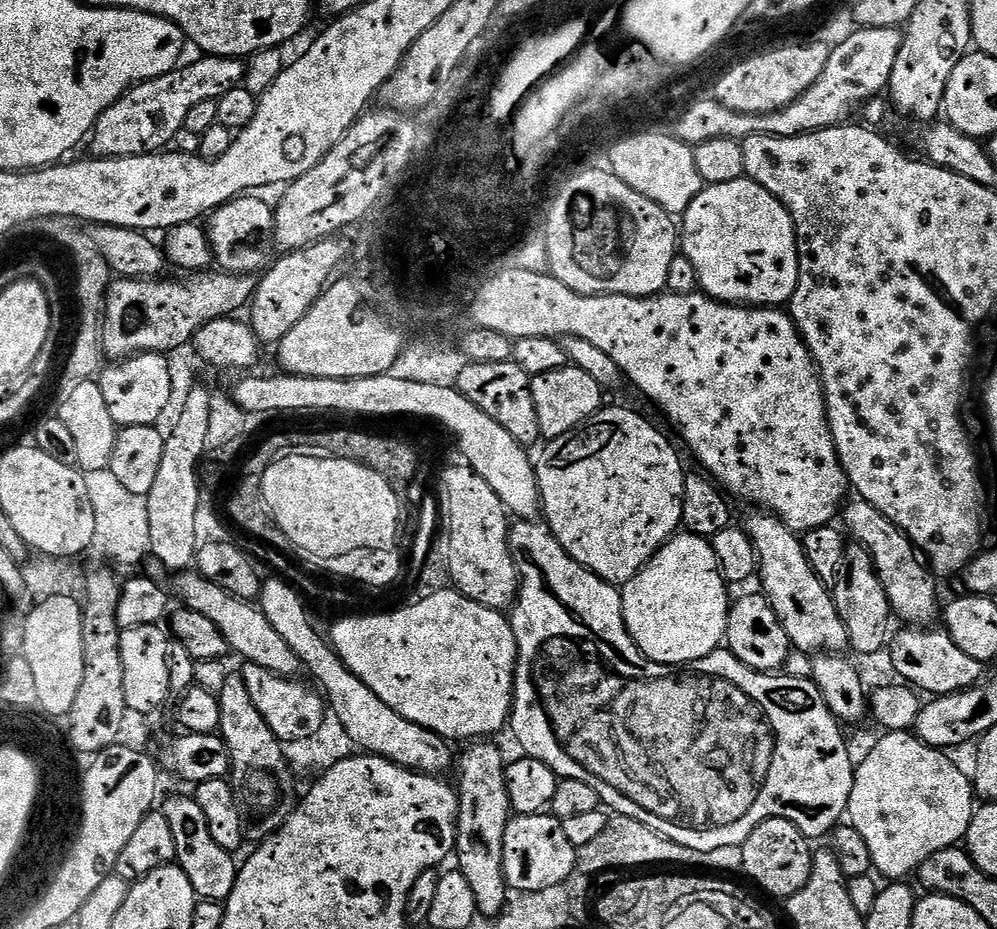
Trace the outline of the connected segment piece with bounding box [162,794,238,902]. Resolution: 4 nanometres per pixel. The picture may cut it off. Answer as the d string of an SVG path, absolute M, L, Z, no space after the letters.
M195 795L172 796L162 805L166 822L170 822L170 831L174 837L175 863L190 878L190 886L194 886L200 900L223 902L234 890L238 860L218 842L214 842L210 834L210 826L206 826L206 814L202 814L202 806L198 806Z

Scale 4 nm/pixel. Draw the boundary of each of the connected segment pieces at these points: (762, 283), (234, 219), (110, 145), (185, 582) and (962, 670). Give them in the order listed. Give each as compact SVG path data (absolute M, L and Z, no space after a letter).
M741 178L705 186L679 221L678 244L694 268L699 291L712 300L733 306L784 306L791 301L800 277L796 227L782 202L758 182Z
M245 194L217 208L211 213L208 222L206 233L209 242L212 243L212 254L215 263L221 264L219 267L225 273L248 278L265 271L269 263L268 243L271 245L274 240L274 208L272 206Z
M207 54L199 58L201 60L196 60L193 64L185 63L179 70L132 85L96 119L96 127L90 133L91 155L96 158L115 158L159 153L171 145L175 134L184 127L186 114L190 114L190 110L194 110L198 102L219 101L221 96L243 85L246 71L243 59Z
M185 570L179 573L175 580L176 592L184 599L183 603L187 608L191 612L210 618L210 622L214 622L214 626L222 632L222 638L226 638L229 649L241 656L241 661L262 666L273 672L275 676L292 678L297 675L296 671L298 673L301 671L300 660L294 654L294 650L286 646L286 638L281 638L275 632L274 626L266 622L266 618L255 603L231 596L226 590L222 590L222 586L210 582L196 570Z
M904 630L896 637L891 637L887 645L888 660L892 668L897 672L903 683L919 690L921 693L932 692L933 697L963 692L965 688L971 688L973 684L981 683L981 661L970 658L943 631L928 632L932 630Z

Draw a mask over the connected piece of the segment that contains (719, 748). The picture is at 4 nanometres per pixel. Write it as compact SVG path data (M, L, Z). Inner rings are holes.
M516 522L513 523L508 529L508 553L512 555L512 565L516 568L516 584L518 585L518 591L514 596L514 603L510 608L510 613L512 612L512 616L510 615L512 635L516 638L516 670L512 678L512 711L510 713L510 729L512 728L513 734L516 735L517 742L520 743L521 750L524 751L521 753L523 753L525 757L540 760L546 766L550 766L550 770L556 773L557 777L578 778L578 782L586 782L586 786L590 786L591 789L594 790L594 794L598 794L600 803L605 809L613 808L611 811L617 816L634 818L634 822L648 824L650 826L650 830L656 831L658 835L665 836L665 838L667 838L670 842L674 842L678 846L686 846L690 850L713 852L714 850L731 850L731 848L732 850L739 849L740 845L746 842L746 838L750 838L752 831L762 822L766 822L770 818L786 818L790 822L794 822L794 826L798 826L798 830L801 834L809 838L815 838L815 836L827 837L829 833L831 833L832 829L837 827L837 825L845 819L848 810L848 793L851 790L851 786L855 778L854 759L852 760L851 754L848 753L848 744L844 741L843 734L840 733L840 731L842 731L841 725L830 714L830 710L824 704L824 699L821 698L820 691L816 689L812 679L804 677L803 680L800 676L780 676L784 674L755 672L753 668L742 663L742 661L740 661L734 653L729 652L727 647L721 646L717 648L716 651L711 652L709 656L703 656L703 658L700 659L700 668L704 668L704 670L700 670L700 674L698 674L700 678L702 678L702 676L708 676L706 672L713 672L717 675L716 680L712 680L712 694L716 696L716 698L714 698L714 704L716 704L716 706L708 706L708 708L706 708L706 704L704 704L704 700L702 700L702 704L698 704L698 720L694 720L694 728L696 728L696 730L694 730L694 734L698 734L698 736L694 736L694 738L692 738L692 732L684 732L684 738L682 738L684 742L670 742L670 740L674 740L674 738L670 738L670 734L672 734L672 732L668 732L668 734L666 734L666 732L658 732L658 728L650 728L650 722L654 722L654 718L646 716L646 712L640 712L640 675L660 675L661 664L656 664L653 660L643 656L643 654L640 653L639 648L637 648L636 644L633 642L632 637L629 636L627 628L624 627L624 615L622 614L622 606L620 605L620 592L617 591L613 585L608 584L605 580L598 579L598 577L596 577L592 572L588 572L584 567L582 567L581 564L570 559L567 550L562 547L561 544L554 539L554 537L552 537L552 533L548 530L547 523L536 523L537 522ZM642 714L644 714L644 736L640 736L640 730L642 730L642 726L640 726L640 716L642 716ZM770 716L772 716L772 724L776 724L776 736L780 736L780 752L776 752L776 764L772 764L772 776L768 776L768 788L766 788L766 766L768 766L768 756L770 756Z

